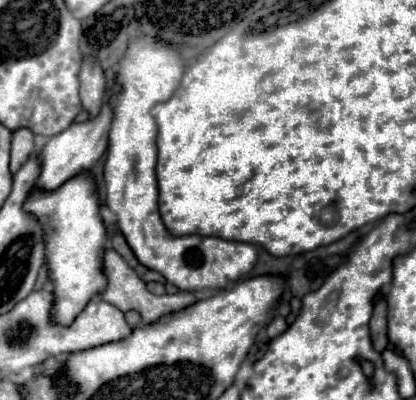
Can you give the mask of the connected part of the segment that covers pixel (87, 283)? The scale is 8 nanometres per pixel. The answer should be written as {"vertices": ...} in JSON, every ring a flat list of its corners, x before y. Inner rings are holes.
{"vertices":[[78,172,66,180,58,190,32,188,24,210,38,218,46,236,46,264,48,276,54,284,54,304,50,322,70,326,86,304,106,290,106,274,102,272,102,256,106,242,106,228,100,216,100,198,96,180,90,172]]}

